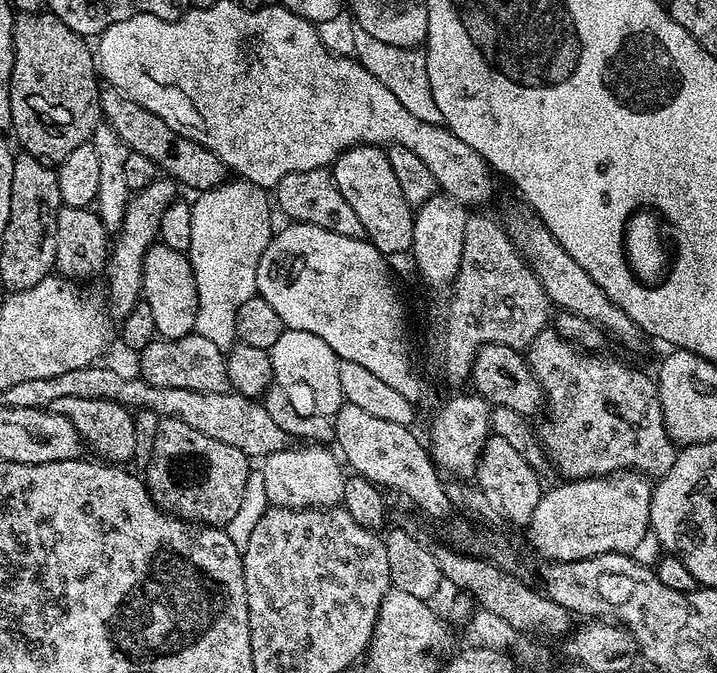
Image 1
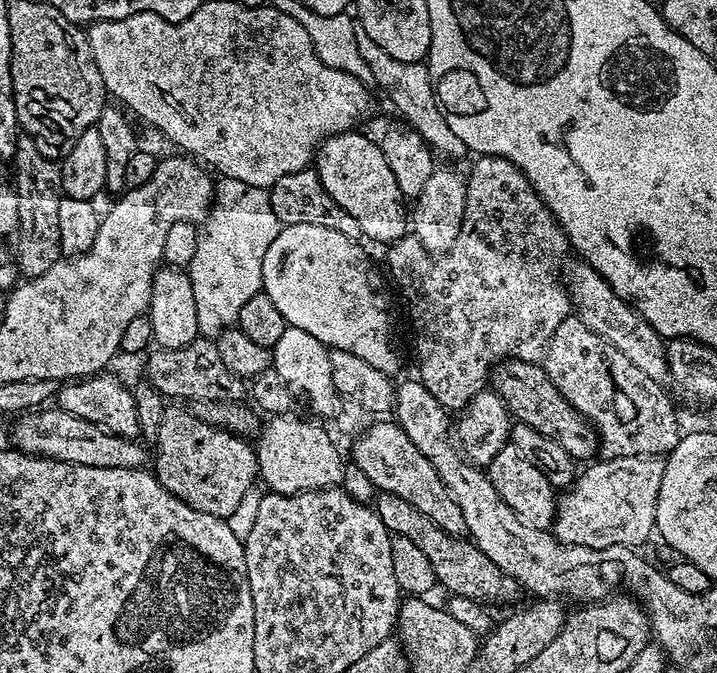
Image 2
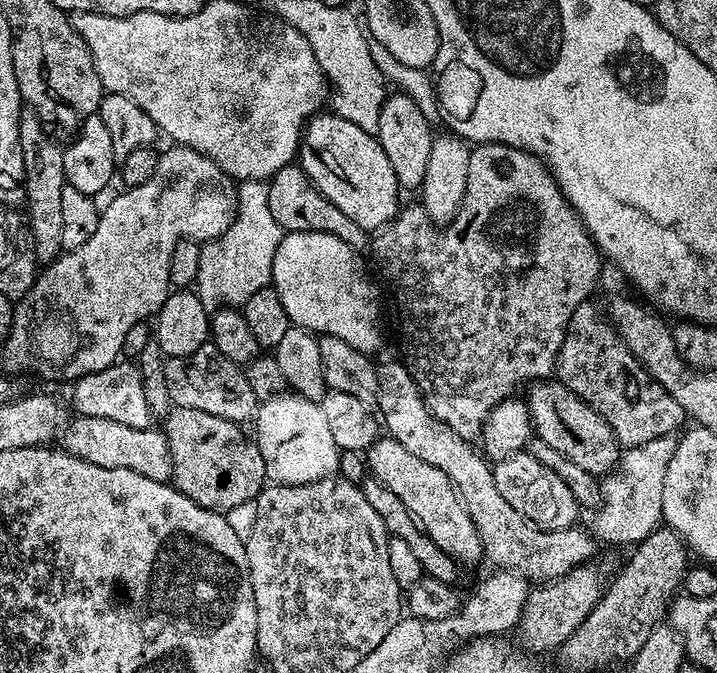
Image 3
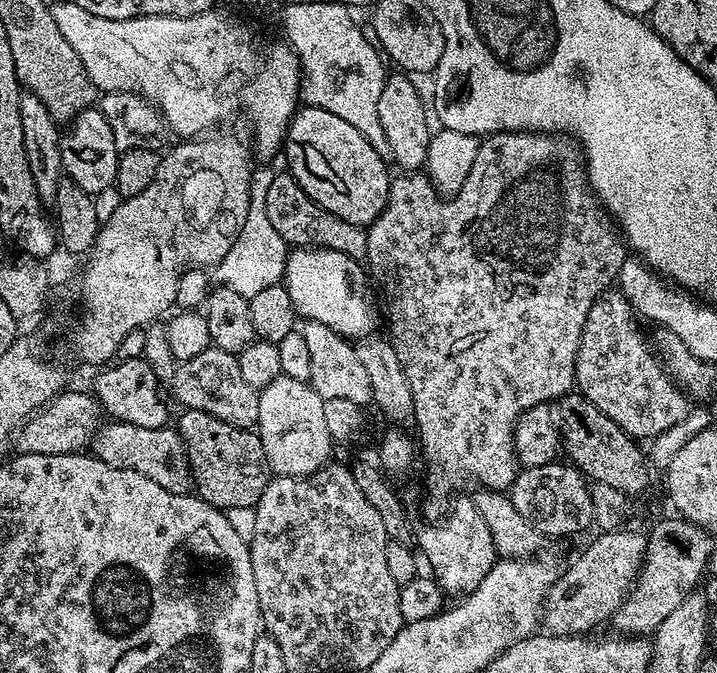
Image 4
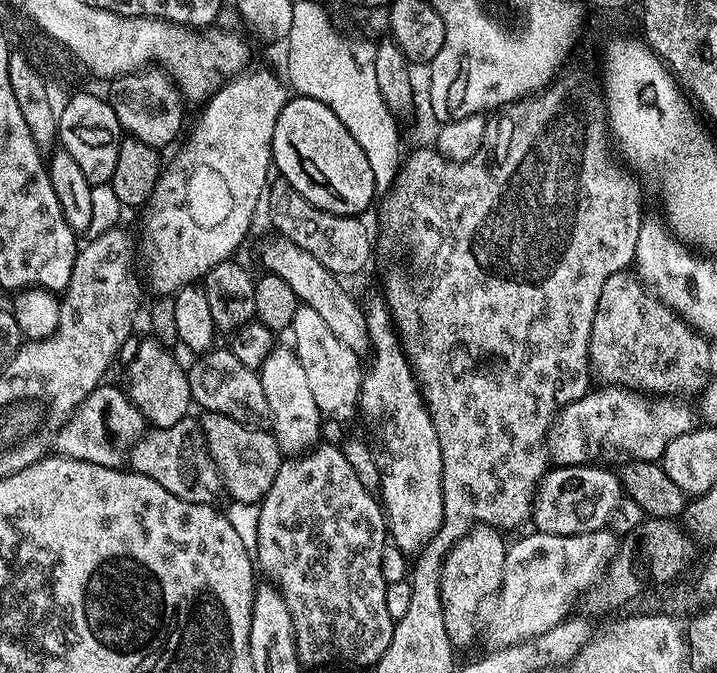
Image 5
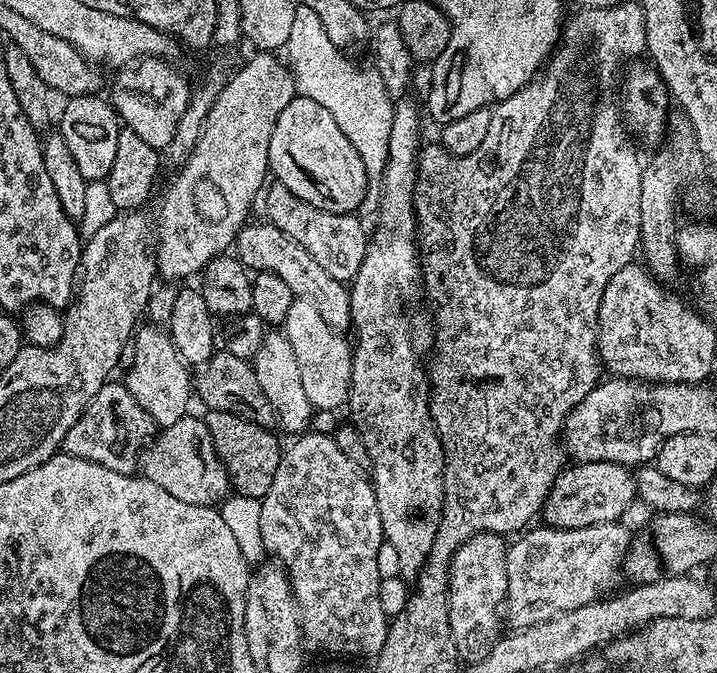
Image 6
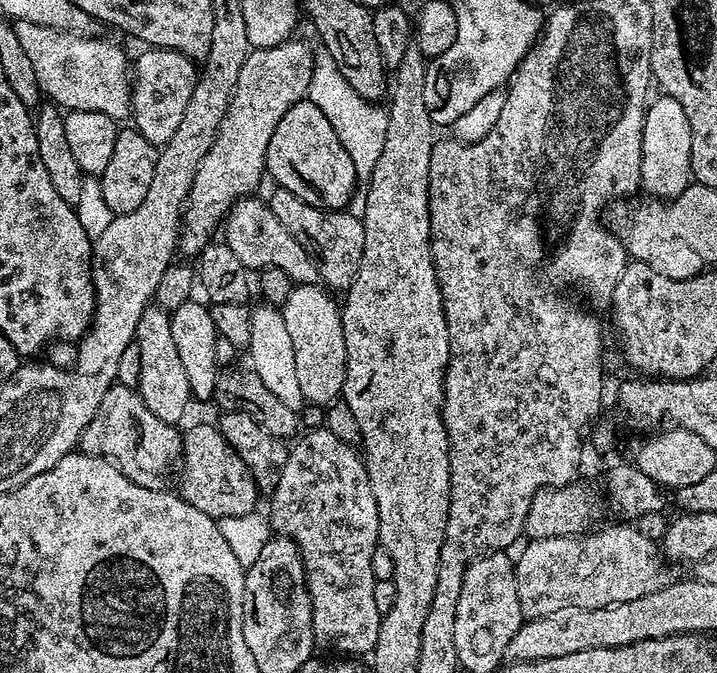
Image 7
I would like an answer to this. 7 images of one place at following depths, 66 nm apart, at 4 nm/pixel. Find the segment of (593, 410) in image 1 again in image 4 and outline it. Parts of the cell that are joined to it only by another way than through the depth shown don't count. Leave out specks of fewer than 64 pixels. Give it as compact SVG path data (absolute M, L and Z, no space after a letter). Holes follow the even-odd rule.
M606 290L590 306L590 314L584 322L576 354L575 387L579 395L585 396L602 414L606 414L626 435L640 442L651 441L670 426L675 426L686 418L690 409L690 400L683 388L664 371L649 341L640 337L638 317L632 305L619 290Z

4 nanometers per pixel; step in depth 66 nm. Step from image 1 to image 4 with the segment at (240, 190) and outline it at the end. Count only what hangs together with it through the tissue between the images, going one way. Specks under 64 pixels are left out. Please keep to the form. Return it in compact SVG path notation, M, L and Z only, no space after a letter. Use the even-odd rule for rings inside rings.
M264 164L253 169L250 208L247 210L246 222L243 223L234 246L214 268L214 278L219 285L231 286L238 294L248 299L252 299L259 291L266 290L267 286L281 283L287 260L288 245L278 234L278 230L271 225L266 213L266 193L270 190L276 173L275 169L270 167L272 166Z

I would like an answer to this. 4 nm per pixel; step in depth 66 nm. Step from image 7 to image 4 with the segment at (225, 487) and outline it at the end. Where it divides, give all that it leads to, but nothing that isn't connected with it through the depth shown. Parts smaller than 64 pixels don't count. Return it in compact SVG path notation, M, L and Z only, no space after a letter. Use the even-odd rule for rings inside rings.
M104 422L92 437L90 448L98 459L106 462L106 466L134 470L142 474L142 478L158 482L162 490L170 490L174 494L188 494L193 491L192 467L188 464L184 439L175 427L147 428L119 422Z

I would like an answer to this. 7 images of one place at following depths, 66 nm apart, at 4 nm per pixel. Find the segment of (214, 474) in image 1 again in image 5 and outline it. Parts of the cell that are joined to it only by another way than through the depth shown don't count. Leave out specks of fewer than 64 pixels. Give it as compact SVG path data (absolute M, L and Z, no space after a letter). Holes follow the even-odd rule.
M201 411L199 415L198 427L202 433L202 443L207 451L208 459L215 469L219 487L223 491L224 488L228 491L227 499L229 501L246 502L247 504L259 504L270 490L282 463L282 454L272 437L271 431L264 429L263 432L260 426L243 424L226 414Z

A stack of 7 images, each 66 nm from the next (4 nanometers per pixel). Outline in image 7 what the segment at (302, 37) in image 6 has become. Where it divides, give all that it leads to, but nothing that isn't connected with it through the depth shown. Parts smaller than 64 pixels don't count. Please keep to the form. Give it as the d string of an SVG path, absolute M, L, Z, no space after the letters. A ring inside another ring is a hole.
M324 54L321 57L317 57L313 63L306 98L322 110L327 116L327 121L334 127L335 134L342 142L342 146L346 148L346 152L350 154L351 161L354 162L357 181L366 182L372 176L374 166L377 165L378 157L382 154L385 145L387 111L381 105L363 99L346 82L346 78L342 77L331 56Z

